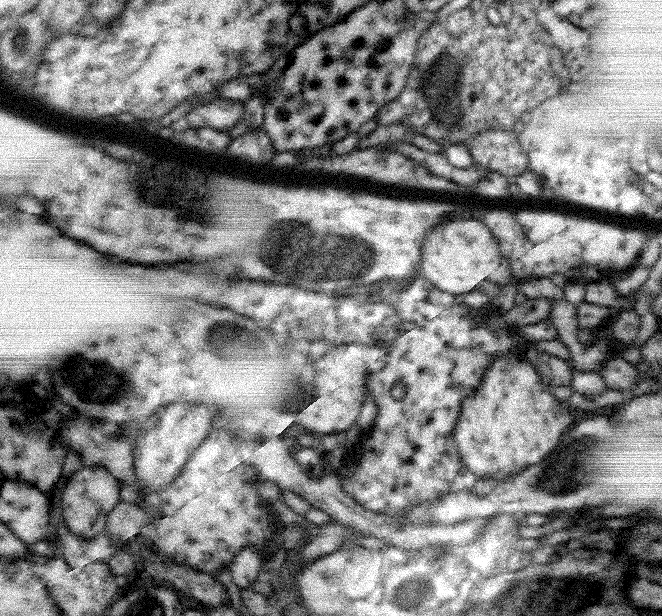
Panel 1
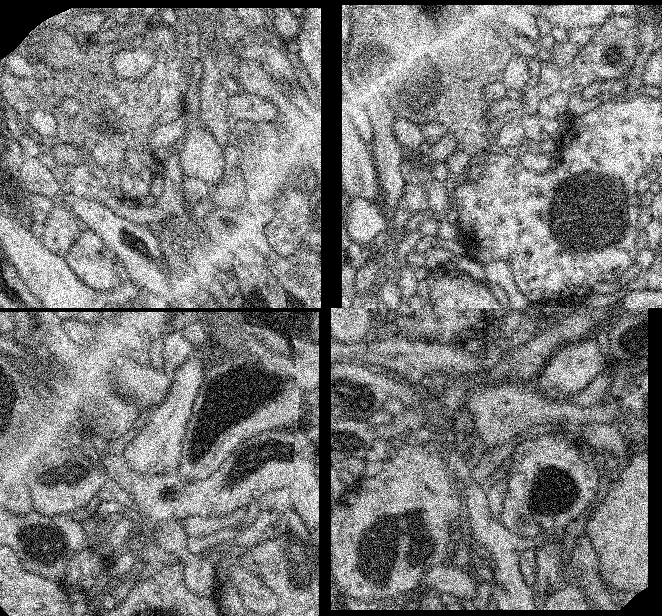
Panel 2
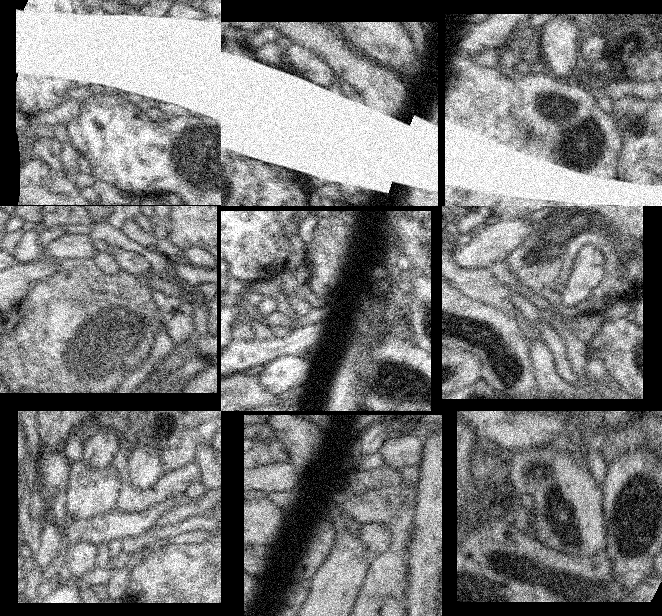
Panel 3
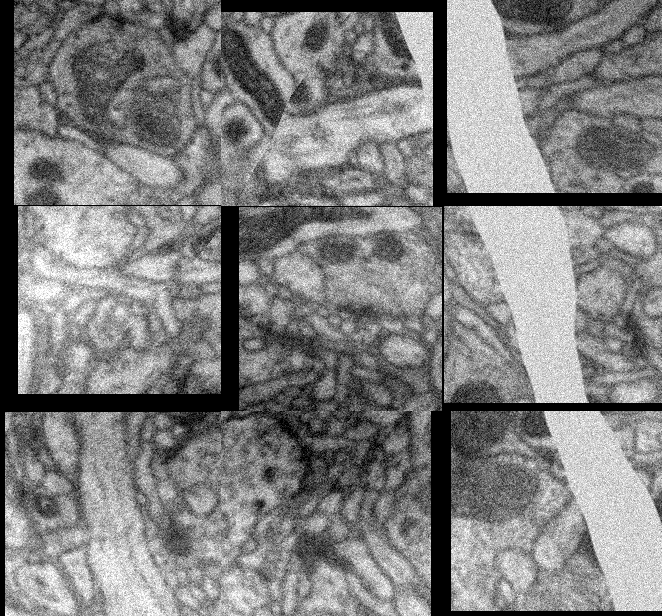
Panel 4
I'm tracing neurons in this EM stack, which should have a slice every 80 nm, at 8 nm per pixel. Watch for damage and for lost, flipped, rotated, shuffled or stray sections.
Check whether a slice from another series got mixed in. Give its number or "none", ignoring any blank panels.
1

